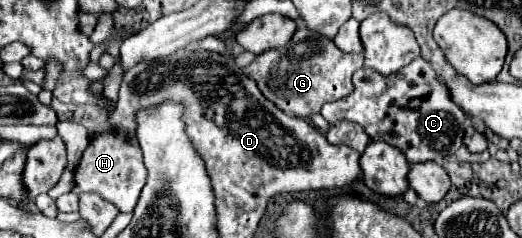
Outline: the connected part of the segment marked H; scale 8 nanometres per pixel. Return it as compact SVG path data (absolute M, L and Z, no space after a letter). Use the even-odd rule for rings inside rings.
M105 131L105 133L97 133L91 137L91 143L85 149L85 153L75 169L73 193L77 193L77 195L97 193L105 201L113 203L119 211L131 213L135 209L139 193L145 185L145 177L147 177L147 169L143 165L143 155L141 155L139 143L135 139L125 141L121 135Z

